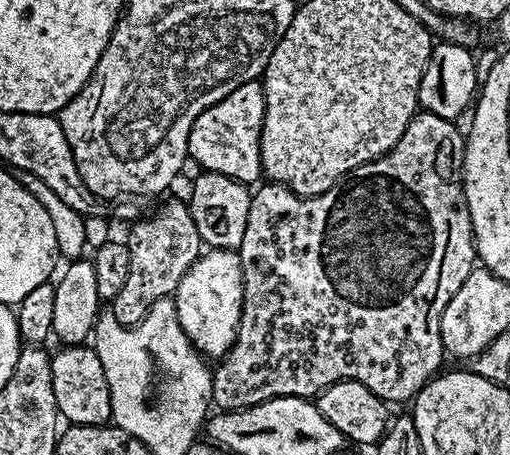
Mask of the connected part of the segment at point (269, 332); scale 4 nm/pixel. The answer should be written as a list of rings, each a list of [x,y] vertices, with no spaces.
[[[419,111],[405,127],[401,139],[397,139],[397,143],[388,153],[375,158],[374,161],[358,165],[346,174],[338,185],[329,187],[329,191],[321,195],[300,197],[287,186],[274,183],[260,184],[260,189],[256,188],[252,192],[245,239],[241,239],[237,250],[243,268],[243,306],[237,339],[226,357],[214,366],[211,374],[211,400],[216,410],[248,409],[257,403],[265,403],[278,397],[314,399],[319,396],[321,390],[338,381],[354,380],[361,383],[369,387],[373,395],[388,403],[410,402],[427,386],[427,382],[444,368],[445,350],[439,326],[441,315],[449,299],[457,295],[461,283],[469,279],[471,270],[477,265],[473,223],[463,190],[464,148],[464,134],[457,131],[454,121],[441,119],[441,115]]]

